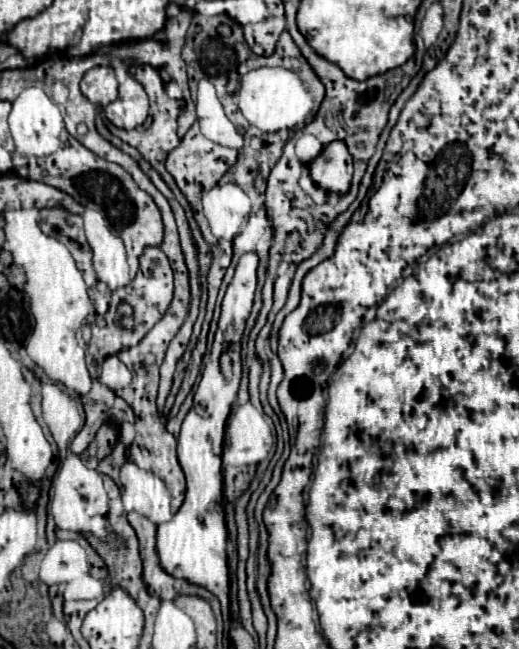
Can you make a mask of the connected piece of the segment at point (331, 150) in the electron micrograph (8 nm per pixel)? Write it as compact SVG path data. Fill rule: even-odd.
M334 141L308 165L312 179L326 193L346 195L352 185L352 157L342 141Z

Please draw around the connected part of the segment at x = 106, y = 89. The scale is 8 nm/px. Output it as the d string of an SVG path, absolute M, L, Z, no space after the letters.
M106 65L90 69L84 75L80 89L96 105L104 107L106 103L112 103L118 97L118 79L114 75L114 69Z

